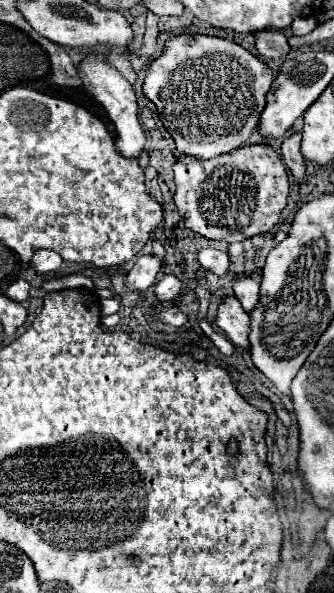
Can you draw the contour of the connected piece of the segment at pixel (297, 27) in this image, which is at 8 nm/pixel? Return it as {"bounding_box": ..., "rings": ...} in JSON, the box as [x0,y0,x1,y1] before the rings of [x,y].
{"bounding_box":[290,16,318,36],"rings":[[[308,16],[308,18],[296,18],[290,28],[292,28],[292,34],[294,34],[294,36],[304,36],[304,34],[312,32],[316,26],[318,26],[316,18]]]}

